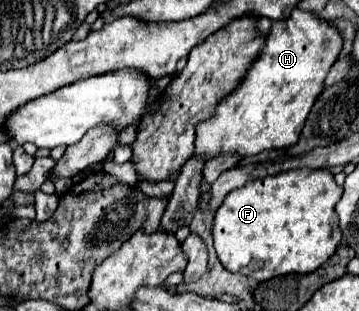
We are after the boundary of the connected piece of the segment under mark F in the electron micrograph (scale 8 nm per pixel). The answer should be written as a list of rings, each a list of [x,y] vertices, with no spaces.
[[[291,169],[275,177],[253,179],[243,187],[231,191],[215,213],[213,239],[215,251],[223,267],[231,273],[253,277],[255,281],[269,281],[273,277],[293,273],[313,273],[319,269],[337,249],[341,237],[333,237],[335,205],[341,199],[341,187],[335,183],[329,169]]]

